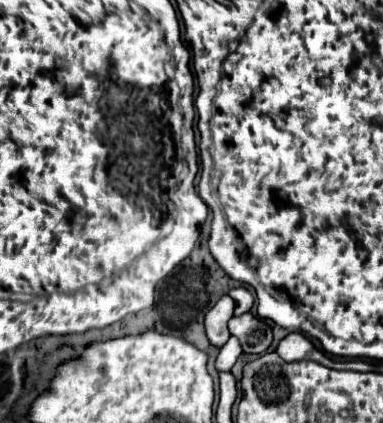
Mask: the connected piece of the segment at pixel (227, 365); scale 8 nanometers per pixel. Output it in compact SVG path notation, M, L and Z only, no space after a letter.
M229 337L229 341L219 349L219 355L215 361L217 371L231 371L239 355L241 355L241 345L237 345L235 337Z

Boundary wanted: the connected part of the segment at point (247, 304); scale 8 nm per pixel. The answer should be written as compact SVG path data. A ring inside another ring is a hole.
M243 287L229 289L227 295L235 301L235 315L243 315L243 313L247 313L253 307L253 301L255 301L253 295L247 289L243 289Z

